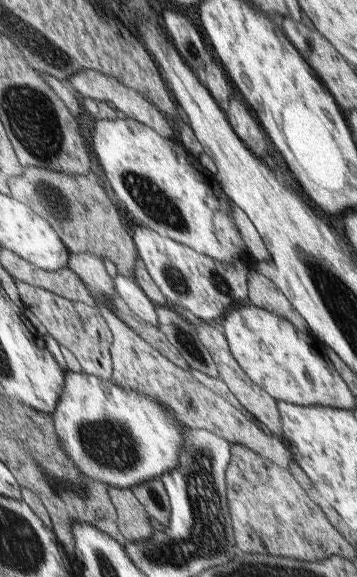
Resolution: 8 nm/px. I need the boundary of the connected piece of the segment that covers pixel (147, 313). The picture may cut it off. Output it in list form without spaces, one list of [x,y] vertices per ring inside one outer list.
[[[117,275],[113,279],[115,283],[115,293],[125,301],[129,309],[133,309],[133,315],[139,315],[143,321],[147,321],[153,327],[159,327],[159,317],[155,311],[155,305],[151,299],[145,297],[145,293],[139,289],[139,285],[131,277]]]

